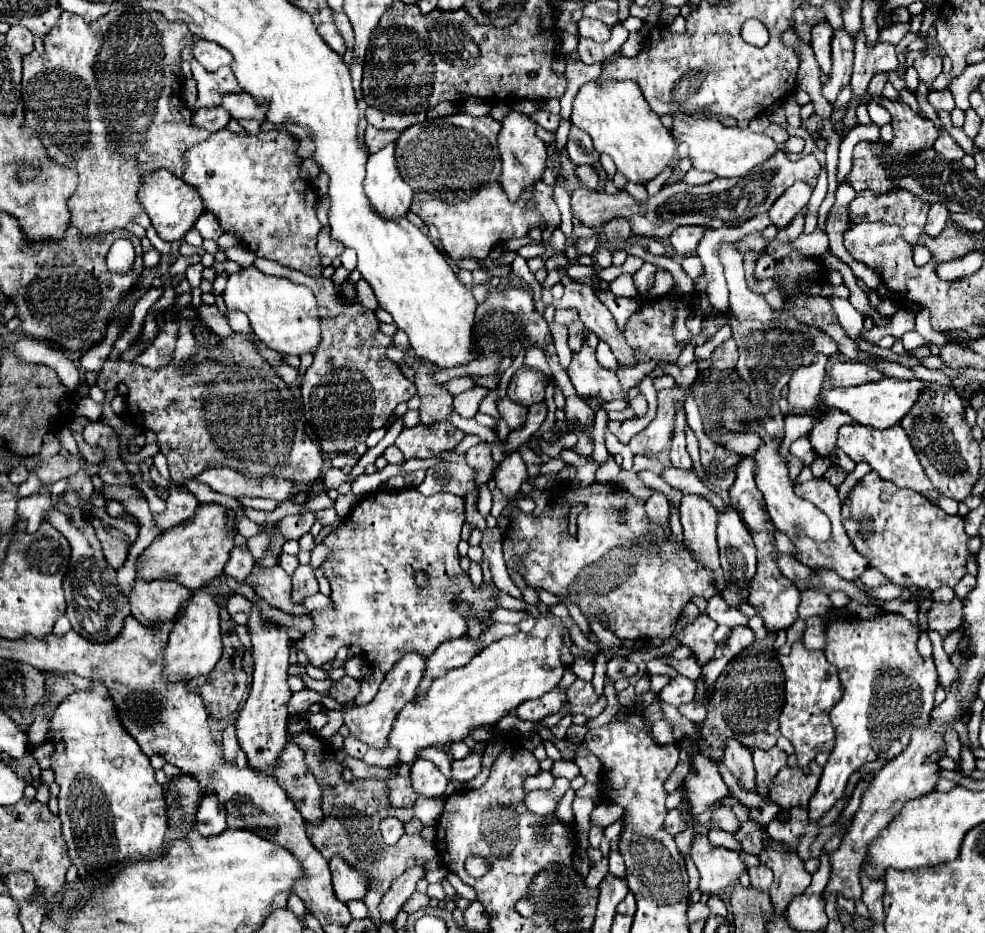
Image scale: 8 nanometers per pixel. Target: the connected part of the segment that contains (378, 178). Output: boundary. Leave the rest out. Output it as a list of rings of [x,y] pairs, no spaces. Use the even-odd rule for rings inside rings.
[[[389,143],[381,151],[369,155],[367,177],[363,185],[365,195],[379,215],[387,219],[397,219],[409,213],[413,189],[403,181],[397,169],[395,143]]]

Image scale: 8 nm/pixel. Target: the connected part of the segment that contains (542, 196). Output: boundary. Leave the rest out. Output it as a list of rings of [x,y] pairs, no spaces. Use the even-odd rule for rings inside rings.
[[[539,181],[539,183],[535,185],[535,189],[537,189],[537,191],[535,191],[535,203],[539,205],[539,211],[543,213],[548,229],[542,234],[542,241],[546,243],[551,238],[555,227],[561,223],[561,215],[559,215],[559,209],[557,209],[553,197],[551,197],[553,189],[551,189],[547,183],[543,183],[543,181]]]

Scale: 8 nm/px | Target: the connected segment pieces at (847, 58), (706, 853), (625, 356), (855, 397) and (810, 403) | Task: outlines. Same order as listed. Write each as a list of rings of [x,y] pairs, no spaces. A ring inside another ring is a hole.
[[[841,27],[833,31],[833,39],[831,39],[831,49],[833,49],[833,71],[827,79],[827,83],[823,85],[823,97],[833,103],[839,95],[839,89],[845,87],[851,79],[851,71],[853,71],[853,37]]]
[[[695,835],[691,859],[699,869],[699,889],[707,895],[723,895],[729,887],[737,885],[741,873],[747,869],[737,851],[711,847],[707,837]]]
[[[567,275],[561,279],[561,283],[565,285],[565,295],[559,301],[553,301],[553,307],[575,307],[585,327],[595,331],[597,337],[611,347],[619,363],[635,363],[635,359],[631,359],[631,347],[627,347],[627,341],[617,329],[613,315],[597,299],[591,285],[573,281]]]
[[[883,379],[883,381],[863,383],[863,385],[855,385],[855,387],[821,389],[821,399],[823,399],[825,407],[833,407],[833,409],[847,413],[859,425],[869,425],[875,429],[887,429],[887,427],[897,425],[903,419],[903,415],[907,415],[911,405],[917,401],[921,389],[923,389],[921,379],[911,379],[911,381]]]
[[[819,355],[813,365],[809,367],[799,367],[791,381],[789,381],[789,407],[793,409],[815,409],[817,397],[819,397],[819,387],[825,377],[825,365],[827,357]]]

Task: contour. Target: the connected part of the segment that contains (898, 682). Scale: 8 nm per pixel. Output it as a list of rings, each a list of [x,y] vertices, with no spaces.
[[[885,613],[879,619],[873,619],[873,621],[861,619],[859,623],[853,623],[853,617],[849,619],[837,619],[833,615],[829,617],[825,657],[829,663],[837,667],[839,679],[845,691],[843,691],[841,701],[831,709],[831,723],[835,727],[837,741],[835,741],[835,749],[829,755],[827,765],[823,767],[819,787],[809,803],[809,823],[797,843],[799,859],[807,861],[811,857],[811,845],[821,831],[819,821],[843,797],[849,777],[869,761],[877,761],[877,759],[889,761],[897,757],[909,745],[909,737],[915,727],[917,729],[929,727],[937,671],[935,671],[933,659],[923,659],[917,653],[917,639],[919,639],[919,629],[913,623],[909,623],[905,617],[901,617],[899,613]]]

